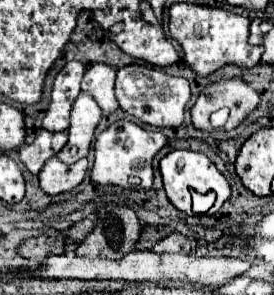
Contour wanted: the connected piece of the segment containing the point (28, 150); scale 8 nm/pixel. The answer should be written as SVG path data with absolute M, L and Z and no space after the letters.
M46 129L36 131L36 139L30 145L24 145L22 149L18 149L20 153L20 161L26 165L26 169L32 175L38 175L40 169L44 167L44 163L54 157L68 141L68 133L50 133Z

